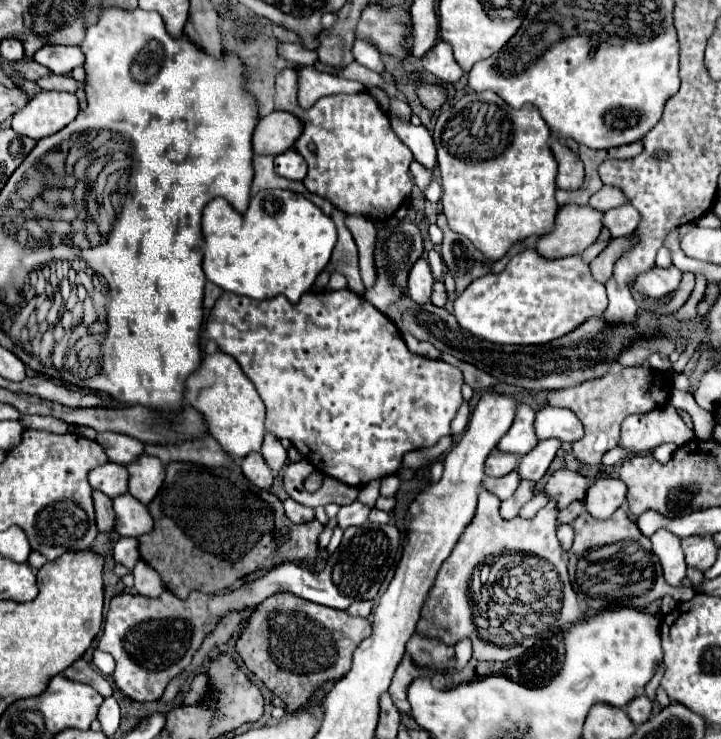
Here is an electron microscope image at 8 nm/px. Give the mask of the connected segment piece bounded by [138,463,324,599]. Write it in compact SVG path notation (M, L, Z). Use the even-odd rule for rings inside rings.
M170 463L166 465L164 485L148 505L148 511L154 517L154 531L138 537L140 557L162 575L166 589L180 599L186 599L194 589L216 593L222 591L222 587L232 585L236 581L236 565L242 565L248 573L248 551L252 551L252 547L318 547L318 535L324 529L316 519L304 525L292 523L284 515L280 499L248 481L240 467L210 469L194 463Z

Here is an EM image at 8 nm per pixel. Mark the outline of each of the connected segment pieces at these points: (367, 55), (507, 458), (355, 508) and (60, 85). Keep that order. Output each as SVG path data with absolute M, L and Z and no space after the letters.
M354 43L354 47L352 47L352 53L354 53L354 59L360 63L360 65L364 65L364 67L368 67L368 69L372 69L372 71L378 71L378 73L382 73L384 71L384 63L382 63L382 55L378 53L378 51L374 51L374 47L370 47L368 43Z
M492 449L492 453L486 459L486 475L488 477L502 477L506 473L510 473L512 469L516 469L518 465L518 457L500 449Z
M354 501L350 505L340 507L340 511L336 515L338 527L340 529L348 529L350 525L362 525L366 521L366 517L368 517L368 511L370 511L370 507L362 505L360 501Z
M48 75L48 79L38 81L42 89L54 89L54 91L70 91L76 93L78 89L84 89L84 83L76 81L72 75Z

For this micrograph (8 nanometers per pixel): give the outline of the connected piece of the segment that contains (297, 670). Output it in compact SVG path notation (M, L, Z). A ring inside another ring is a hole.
M276 593L264 599L256 611L250 615L246 629L236 641L236 651L244 665L282 701L286 701L288 711L298 711L318 693L318 689L332 681L342 679L352 667L352 653L372 633L372 625L364 617L352 617L348 611L320 607L316 603L304 601L292 593Z

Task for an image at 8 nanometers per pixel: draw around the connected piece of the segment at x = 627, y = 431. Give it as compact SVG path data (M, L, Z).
M666 403L642 415L630 415L622 423L620 447L630 449L632 453L640 453L652 451L654 447L668 441L682 447L692 439L694 431L684 423L680 413Z

